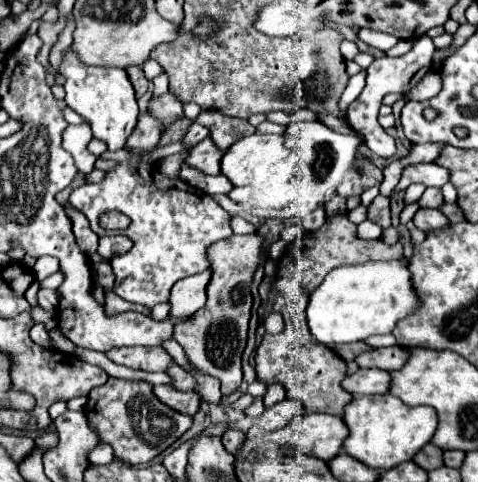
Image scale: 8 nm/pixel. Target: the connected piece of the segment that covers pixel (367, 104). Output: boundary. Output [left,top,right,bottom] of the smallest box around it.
[347,35,435,155]

